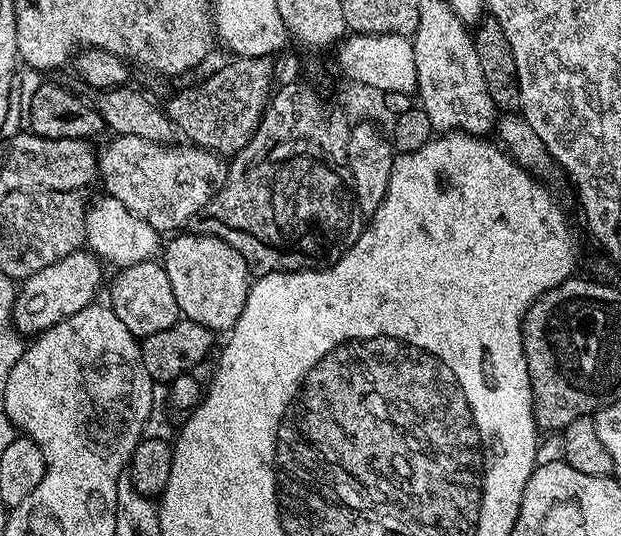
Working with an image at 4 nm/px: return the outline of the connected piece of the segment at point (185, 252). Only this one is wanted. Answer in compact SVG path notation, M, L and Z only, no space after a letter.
M176 233L171 236L172 239L163 244L162 262L166 269L166 277L170 277L170 285L174 285L174 301L178 301L178 309L181 316L190 321L198 321L198 325L206 325L206 329L210 329L213 333L231 332L232 327L238 321L238 317L242 317L242 309L246 309L246 301L248 300L248 288L250 286L250 268L248 262L242 257L242 253L238 253L238 249L234 249L226 241L222 241L217 235L205 235L203 233L191 233L192 235L180 235L184 233Z

